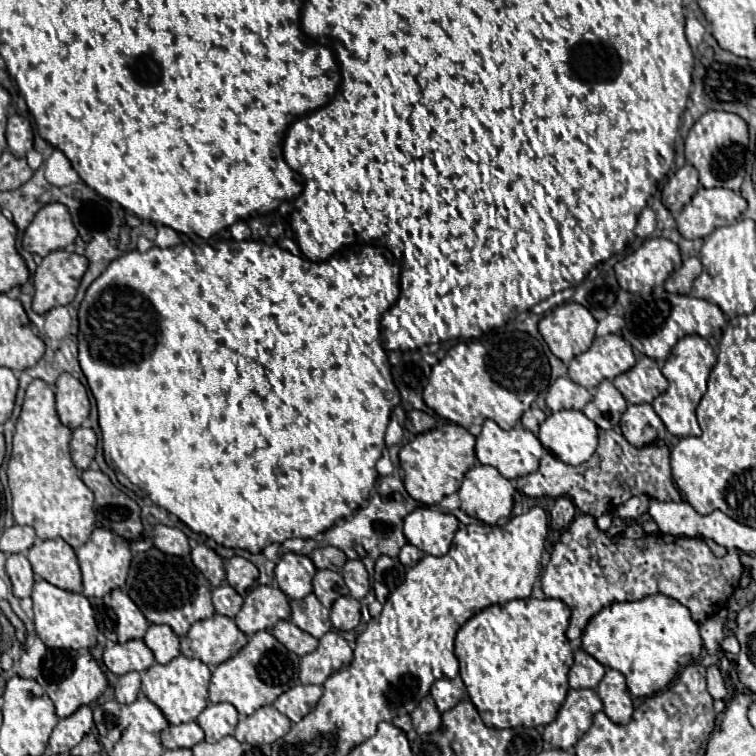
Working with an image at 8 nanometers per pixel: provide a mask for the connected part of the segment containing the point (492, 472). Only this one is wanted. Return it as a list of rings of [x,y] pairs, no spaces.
[[[475,465],[465,473],[459,487],[461,509],[473,519],[495,525],[501,517],[509,517],[513,509],[513,485],[491,465]]]

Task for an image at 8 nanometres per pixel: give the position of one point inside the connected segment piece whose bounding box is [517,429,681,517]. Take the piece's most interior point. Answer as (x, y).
(617, 470)

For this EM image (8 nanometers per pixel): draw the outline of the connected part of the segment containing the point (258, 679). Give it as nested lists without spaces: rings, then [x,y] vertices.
[[[257,631],[249,643],[211,673],[209,701],[231,703],[239,715],[251,715],[263,705],[271,705],[281,693],[299,683],[299,657],[285,649],[269,631]]]

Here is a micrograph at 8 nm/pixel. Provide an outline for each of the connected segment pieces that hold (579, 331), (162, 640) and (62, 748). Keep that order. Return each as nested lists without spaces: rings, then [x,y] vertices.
[[[573,301],[551,309],[539,321],[539,333],[551,353],[563,363],[569,363],[575,355],[589,349],[595,337],[595,327],[597,321],[593,315]]]
[[[151,625],[143,641],[153,651],[157,663],[165,665],[179,655],[179,637],[169,625]]]
[[[79,707],[71,717],[59,719],[57,727],[49,737],[49,749],[53,755],[69,753],[93,727],[93,711],[89,707]]]

